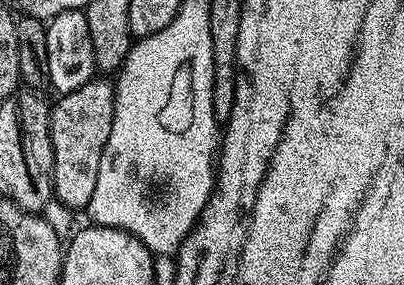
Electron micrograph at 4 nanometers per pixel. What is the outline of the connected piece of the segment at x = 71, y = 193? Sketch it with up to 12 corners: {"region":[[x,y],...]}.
{"region":[[93,78],[49,108],[53,196],[83,210],[115,89]]}

